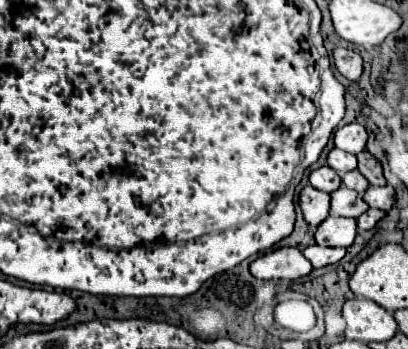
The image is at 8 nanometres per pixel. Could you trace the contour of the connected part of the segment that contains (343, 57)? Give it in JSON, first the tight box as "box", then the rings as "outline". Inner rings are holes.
{"box":[334,47,362,81],"outline":[[[336,47],[334,49],[334,65],[336,69],[350,81],[358,81],[360,75],[362,75],[362,57],[352,51],[352,49],[342,49],[342,47]]]}

